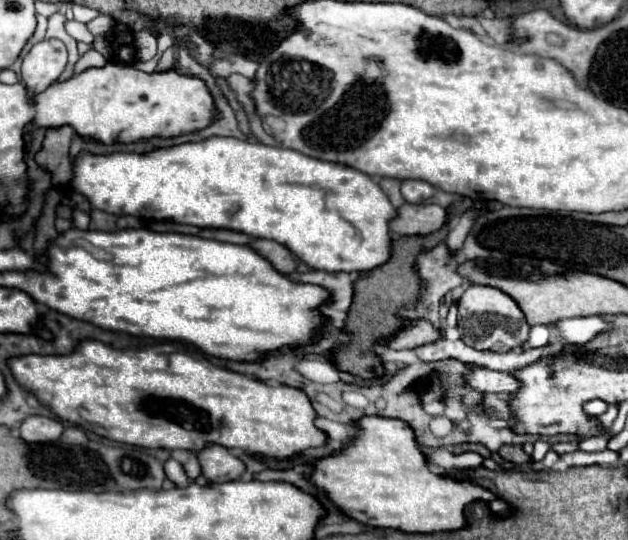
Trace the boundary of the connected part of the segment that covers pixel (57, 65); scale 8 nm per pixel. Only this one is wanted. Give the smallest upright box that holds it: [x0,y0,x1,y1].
[22,39,66,101]

